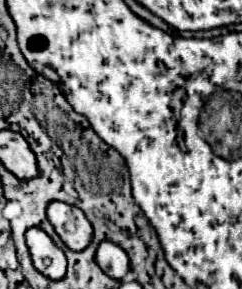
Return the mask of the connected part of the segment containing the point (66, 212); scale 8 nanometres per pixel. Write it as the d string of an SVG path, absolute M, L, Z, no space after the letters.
M51 203L47 207L47 219L71 251L83 251L89 247L93 227L81 209L67 203Z

